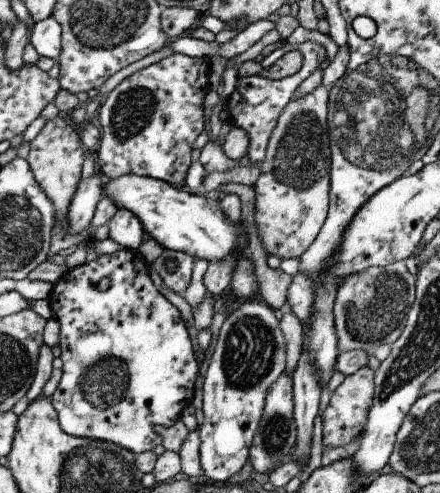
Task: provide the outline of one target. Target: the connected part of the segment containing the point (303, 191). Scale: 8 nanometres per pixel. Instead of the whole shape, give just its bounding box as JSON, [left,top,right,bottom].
[256,85,331,259]

